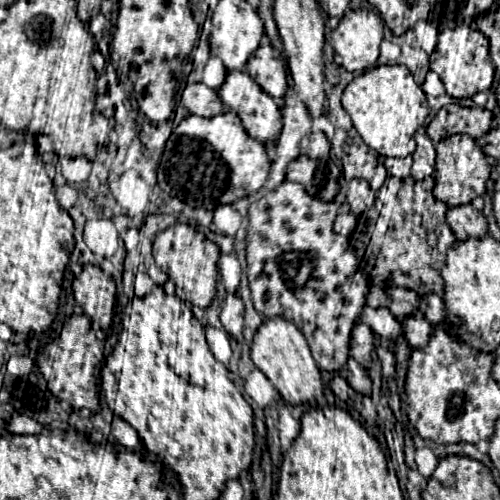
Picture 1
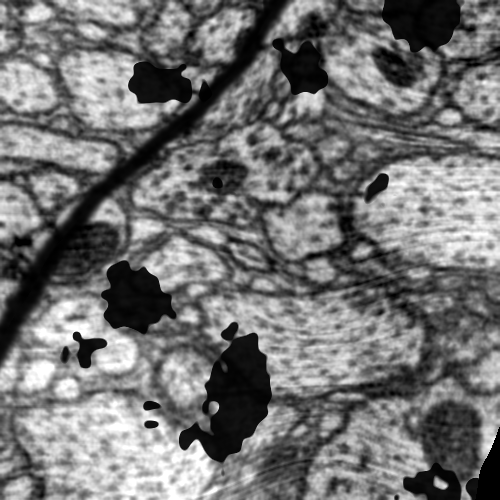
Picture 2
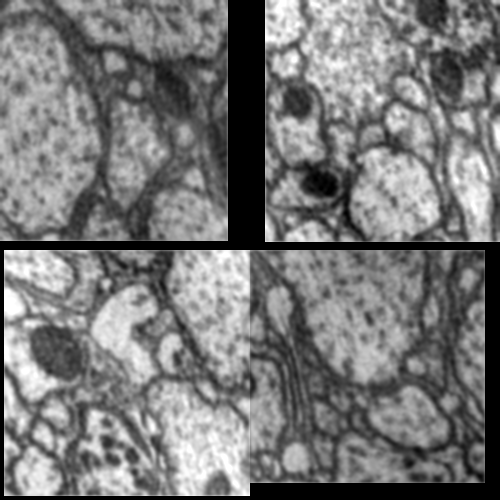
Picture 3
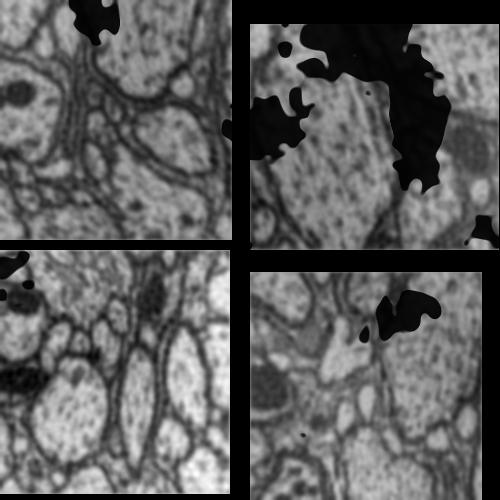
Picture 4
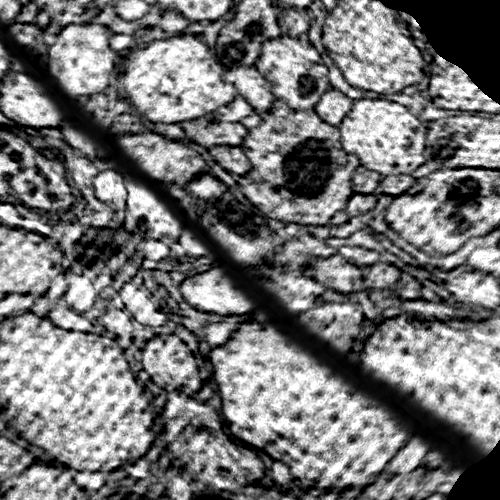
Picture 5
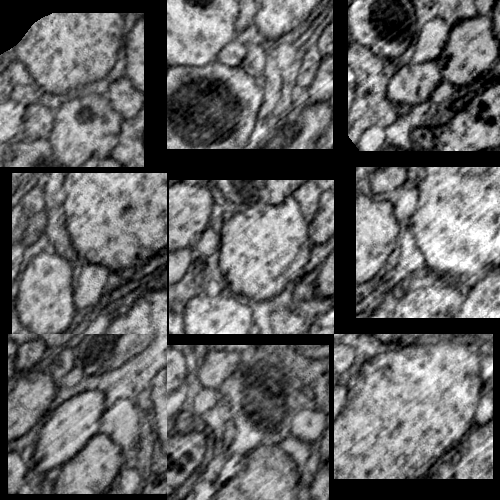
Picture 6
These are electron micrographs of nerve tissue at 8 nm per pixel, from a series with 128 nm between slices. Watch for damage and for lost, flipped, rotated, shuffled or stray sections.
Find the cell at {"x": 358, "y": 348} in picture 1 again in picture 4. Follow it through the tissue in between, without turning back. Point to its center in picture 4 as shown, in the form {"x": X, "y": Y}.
{"x": 94, "y": 160}

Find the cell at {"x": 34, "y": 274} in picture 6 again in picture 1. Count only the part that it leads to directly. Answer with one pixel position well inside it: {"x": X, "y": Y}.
{"x": 279, "y": 352}

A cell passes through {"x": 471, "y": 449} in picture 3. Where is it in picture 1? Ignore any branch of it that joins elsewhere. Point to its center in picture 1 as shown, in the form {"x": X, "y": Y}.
{"x": 231, "y": 313}

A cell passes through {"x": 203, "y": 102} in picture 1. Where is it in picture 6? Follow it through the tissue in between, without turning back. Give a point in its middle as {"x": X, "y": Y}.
{"x": 217, "y": 367}

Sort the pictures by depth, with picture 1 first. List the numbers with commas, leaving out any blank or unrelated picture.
1, 2, 3, 4, 5, 6

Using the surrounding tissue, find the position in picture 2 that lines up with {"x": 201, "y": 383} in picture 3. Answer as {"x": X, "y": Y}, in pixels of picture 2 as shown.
{"x": 20, "y": 394}

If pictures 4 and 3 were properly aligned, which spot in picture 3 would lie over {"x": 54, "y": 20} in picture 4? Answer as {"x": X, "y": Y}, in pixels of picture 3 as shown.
{"x": 261, "y": 301}

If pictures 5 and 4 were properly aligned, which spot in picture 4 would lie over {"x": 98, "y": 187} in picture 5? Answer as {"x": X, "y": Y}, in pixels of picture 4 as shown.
{"x": 257, "y": 454}

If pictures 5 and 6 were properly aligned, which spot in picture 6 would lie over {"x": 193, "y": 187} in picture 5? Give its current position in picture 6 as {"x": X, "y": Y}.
{"x": 48, "y": 396}

